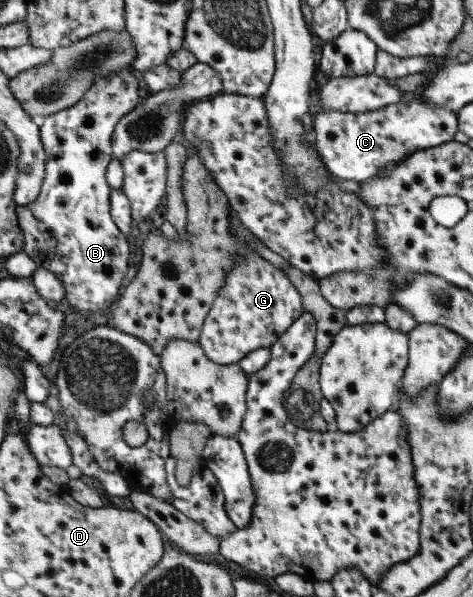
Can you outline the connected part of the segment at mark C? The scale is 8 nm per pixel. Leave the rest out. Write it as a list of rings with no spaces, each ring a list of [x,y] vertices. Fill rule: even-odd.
[[[419,101],[395,104],[367,113],[343,113],[319,108],[314,116],[316,150],[327,169],[345,180],[364,183],[387,166],[394,166],[413,152],[434,149],[449,142],[457,132],[457,113],[445,107],[431,107]]]

